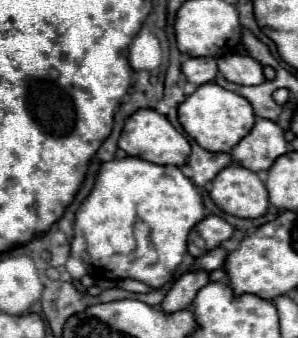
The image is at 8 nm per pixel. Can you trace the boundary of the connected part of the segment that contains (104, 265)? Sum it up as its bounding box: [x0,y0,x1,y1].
[72,158,204,288]

